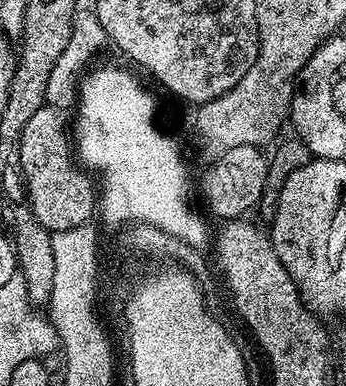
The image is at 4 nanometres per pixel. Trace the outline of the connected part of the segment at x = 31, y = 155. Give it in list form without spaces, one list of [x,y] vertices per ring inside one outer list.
[[[44,105],[29,117],[29,125],[21,133],[21,169],[25,180],[27,201],[37,221],[46,231],[56,232],[81,227],[92,222],[97,211],[97,191],[83,179],[80,164],[73,154],[69,138],[69,123],[63,120],[64,112],[57,107]]]

